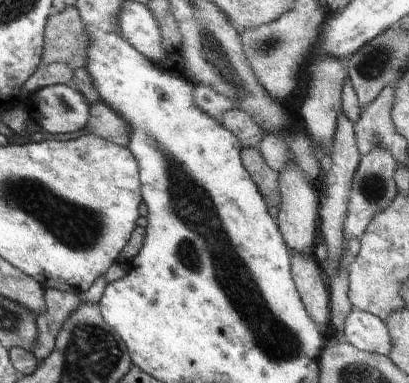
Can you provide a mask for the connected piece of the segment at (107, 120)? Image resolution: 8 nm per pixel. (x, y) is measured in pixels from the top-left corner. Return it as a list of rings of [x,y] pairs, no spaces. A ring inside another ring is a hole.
[[[102,100],[90,105],[86,127],[90,134],[102,136],[112,143],[126,146],[131,142],[131,127],[126,119],[121,118],[113,107],[107,106]]]

